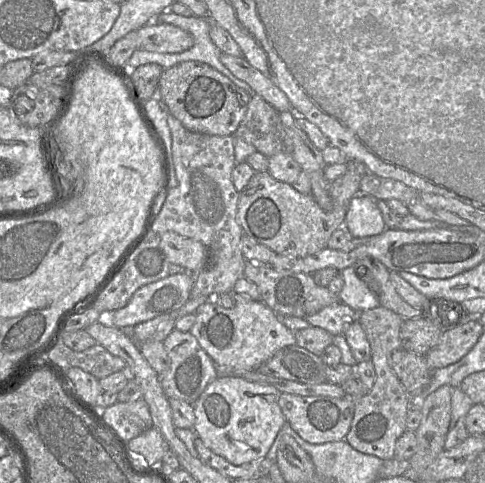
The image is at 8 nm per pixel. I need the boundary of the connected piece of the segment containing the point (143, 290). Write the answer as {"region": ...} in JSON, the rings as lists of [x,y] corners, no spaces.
{"region":[[[183,272],[139,288],[128,304],[109,312],[114,327],[131,328],[181,308],[190,298],[194,275]]]}

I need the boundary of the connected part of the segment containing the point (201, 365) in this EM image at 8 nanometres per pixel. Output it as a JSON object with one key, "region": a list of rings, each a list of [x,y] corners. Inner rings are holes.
{"region":[[[174,329],[163,342],[170,359],[169,370],[160,376],[166,397],[194,404],[205,388],[217,377],[215,363],[190,332]]]}

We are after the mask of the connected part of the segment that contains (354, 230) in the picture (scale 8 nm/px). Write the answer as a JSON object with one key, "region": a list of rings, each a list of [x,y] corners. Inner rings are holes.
{"region":[[[358,193],[349,205],[344,227],[352,238],[377,236],[386,229],[377,199]]]}

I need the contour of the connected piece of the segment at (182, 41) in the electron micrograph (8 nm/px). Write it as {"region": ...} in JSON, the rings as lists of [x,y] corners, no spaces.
{"region":[[[152,21],[137,30],[139,49],[157,53],[180,53],[194,44],[190,33],[181,28]]]}

